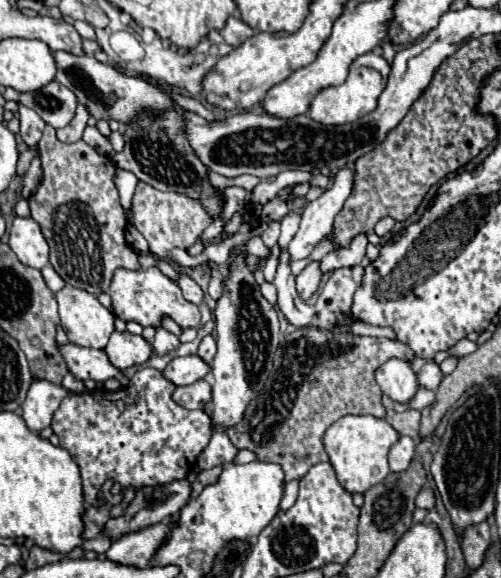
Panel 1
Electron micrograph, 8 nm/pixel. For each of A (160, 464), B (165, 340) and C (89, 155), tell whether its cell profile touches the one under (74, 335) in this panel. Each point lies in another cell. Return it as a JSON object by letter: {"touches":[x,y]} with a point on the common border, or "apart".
{"A":"apart","B":"apart","C":{"touches":[80,288]}}

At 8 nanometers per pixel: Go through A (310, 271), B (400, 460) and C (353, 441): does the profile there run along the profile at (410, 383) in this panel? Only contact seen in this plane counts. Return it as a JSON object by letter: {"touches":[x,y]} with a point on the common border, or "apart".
{"A":"apart","B":"apart","C":"apart"}

